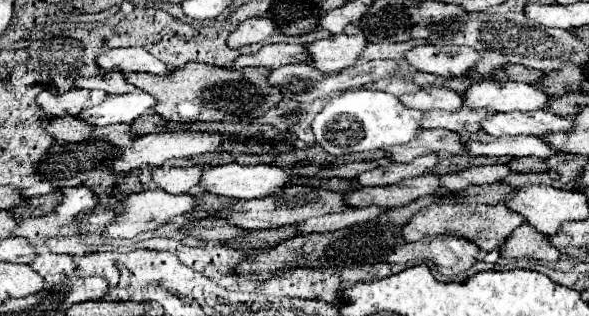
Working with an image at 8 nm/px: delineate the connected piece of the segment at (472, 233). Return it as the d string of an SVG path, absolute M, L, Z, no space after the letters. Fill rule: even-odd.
M443 201L439 205L429 205L421 209L417 215L413 215L403 227L403 239L411 243L427 235L455 235L475 243L483 251L493 251L519 225L523 225L523 219L519 219L519 215L515 215L513 211L507 211L507 207L503 207L501 203L499 205L467 205L467 203Z

